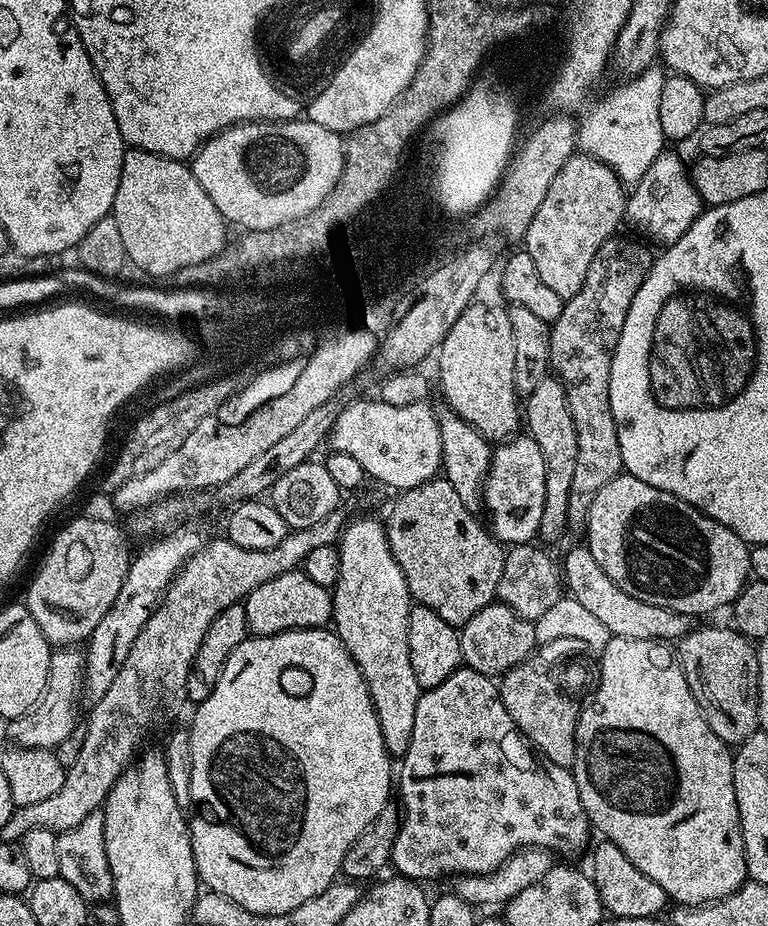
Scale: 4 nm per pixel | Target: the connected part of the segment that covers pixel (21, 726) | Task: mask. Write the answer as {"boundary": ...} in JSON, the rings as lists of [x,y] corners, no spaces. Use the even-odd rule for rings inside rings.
{"boundary":[[[64,646],[53,651],[48,671],[48,684],[42,698],[26,714],[7,721],[8,736],[17,748],[56,749],[65,741],[78,723],[76,711],[82,705],[84,691],[84,652],[72,646]]]}

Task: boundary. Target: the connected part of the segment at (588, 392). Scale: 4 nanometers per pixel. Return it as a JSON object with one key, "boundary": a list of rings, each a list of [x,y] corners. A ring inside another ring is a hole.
{"boundary":[[[617,234],[611,240],[602,242],[598,254],[594,254],[594,262],[590,262],[590,270],[586,270],[586,282],[582,282],[582,290],[578,290],[574,298],[565,300],[562,314],[558,314],[558,318],[550,324],[550,368],[564,383],[570,414],[578,430],[578,467],[574,469],[574,482],[570,486],[568,511],[568,527],[572,530],[583,529],[587,525],[594,494],[598,494],[606,482],[624,472],[622,446],[618,446],[618,426],[614,426],[614,414],[610,414],[610,366],[618,338],[622,334],[622,325],[626,323],[626,314],[630,314],[630,302],[634,302],[638,286],[642,286],[646,274],[652,269],[654,256],[648,253],[649,245],[636,240],[627,240],[623,234]]]}

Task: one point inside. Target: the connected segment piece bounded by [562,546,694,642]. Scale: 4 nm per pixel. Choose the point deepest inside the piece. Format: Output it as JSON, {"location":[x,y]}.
{"location":[623,615]}

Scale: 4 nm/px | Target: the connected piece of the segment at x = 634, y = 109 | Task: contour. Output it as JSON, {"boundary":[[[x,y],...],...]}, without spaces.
{"boundary":[[[660,66],[647,68],[639,76],[625,79],[605,100],[600,100],[584,117],[578,120],[578,148],[585,156],[598,158],[603,164],[608,164],[614,170],[617,178],[625,185],[638,183],[646,170],[654,163],[654,158],[665,151],[666,141],[662,134],[662,117],[658,109],[662,107],[662,86],[664,85],[665,69]]]}

